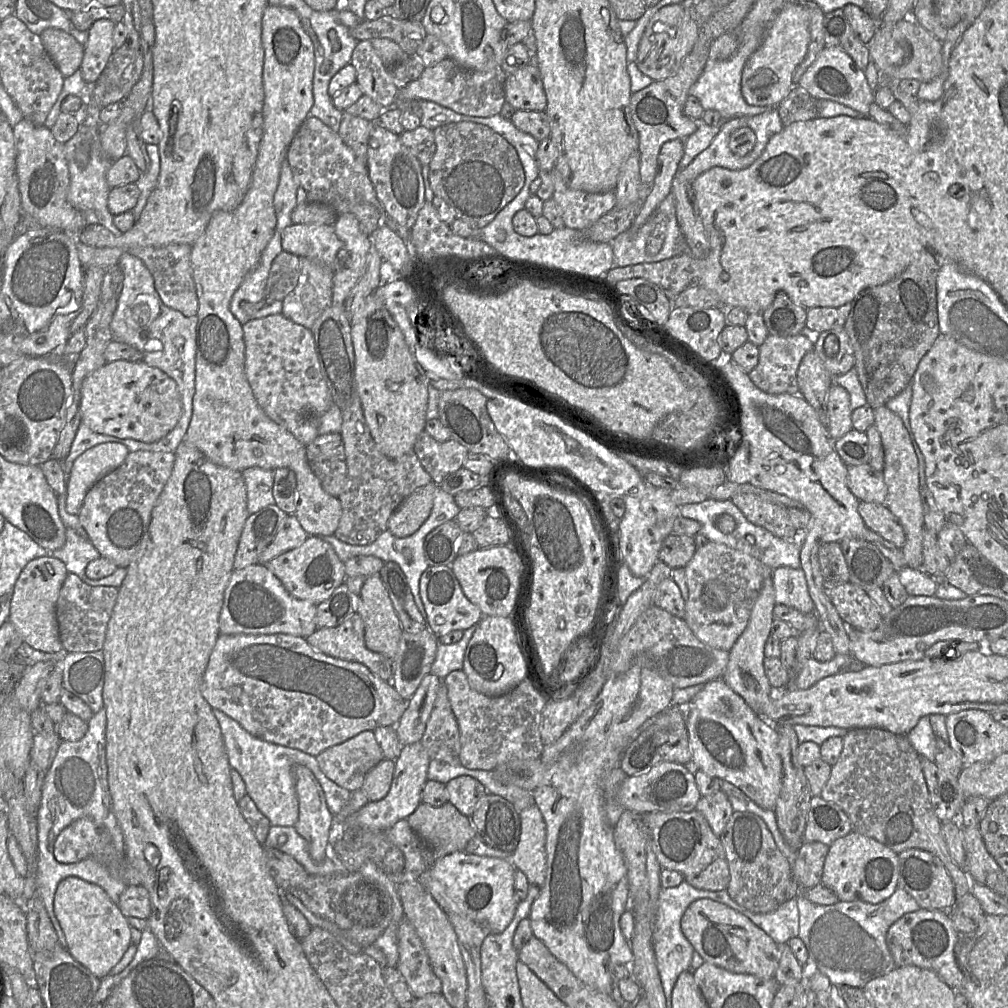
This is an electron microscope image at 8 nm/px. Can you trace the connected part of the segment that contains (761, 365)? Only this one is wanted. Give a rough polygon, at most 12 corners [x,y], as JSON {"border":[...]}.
{"border":[[805,334],[768,335],[748,373],[768,394],[799,393]]}

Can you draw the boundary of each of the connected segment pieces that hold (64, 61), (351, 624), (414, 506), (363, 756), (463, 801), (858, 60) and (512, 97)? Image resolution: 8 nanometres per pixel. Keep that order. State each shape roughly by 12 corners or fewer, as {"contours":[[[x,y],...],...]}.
{"contours":[[[47,28],[39,36],[65,78],[81,68],[84,45]],[[358,613],[306,641],[391,683],[393,660],[366,646]],[[438,487],[409,495],[390,516],[398,538],[414,534],[430,516]],[[373,731],[316,756],[321,771],[351,792],[384,759]],[[463,775],[446,784],[449,801],[471,818],[487,789]],[[842,9],[824,15],[826,46],[848,54],[859,69],[870,62]],[[537,64],[507,75],[504,96],[515,110],[545,111]]]}

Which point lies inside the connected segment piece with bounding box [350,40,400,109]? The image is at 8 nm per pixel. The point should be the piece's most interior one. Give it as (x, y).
(375, 80)

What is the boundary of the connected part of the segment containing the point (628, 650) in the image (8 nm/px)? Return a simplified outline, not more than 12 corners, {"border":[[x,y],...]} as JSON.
{"border":[[650,605],[621,639],[607,680],[634,664],[675,689],[722,678],[729,651]]}

